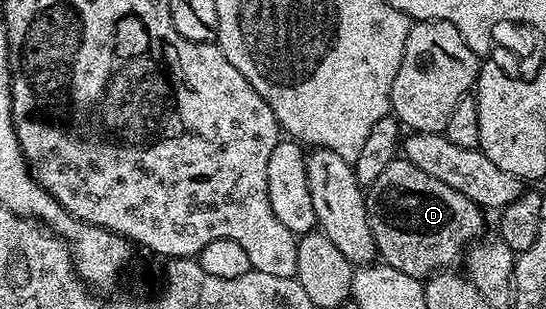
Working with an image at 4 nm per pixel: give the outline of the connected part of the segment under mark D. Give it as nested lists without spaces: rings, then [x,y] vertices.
[[[397,156],[390,164],[386,164],[382,176],[378,176],[378,180],[374,180],[372,185],[367,187],[366,197],[368,227],[372,239],[376,242],[377,255],[387,265],[395,266],[406,275],[419,280],[449,268],[456,268],[459,262],[461,265],[466,251],[484,230],[485,211],[478,204],[474,204],[474,200],[462,196],[462,192],[454,192],[450,184],[442,184],[442,180],[436,180],[434,176],[430,176],[430,172],[424,172],[403,156]]]

